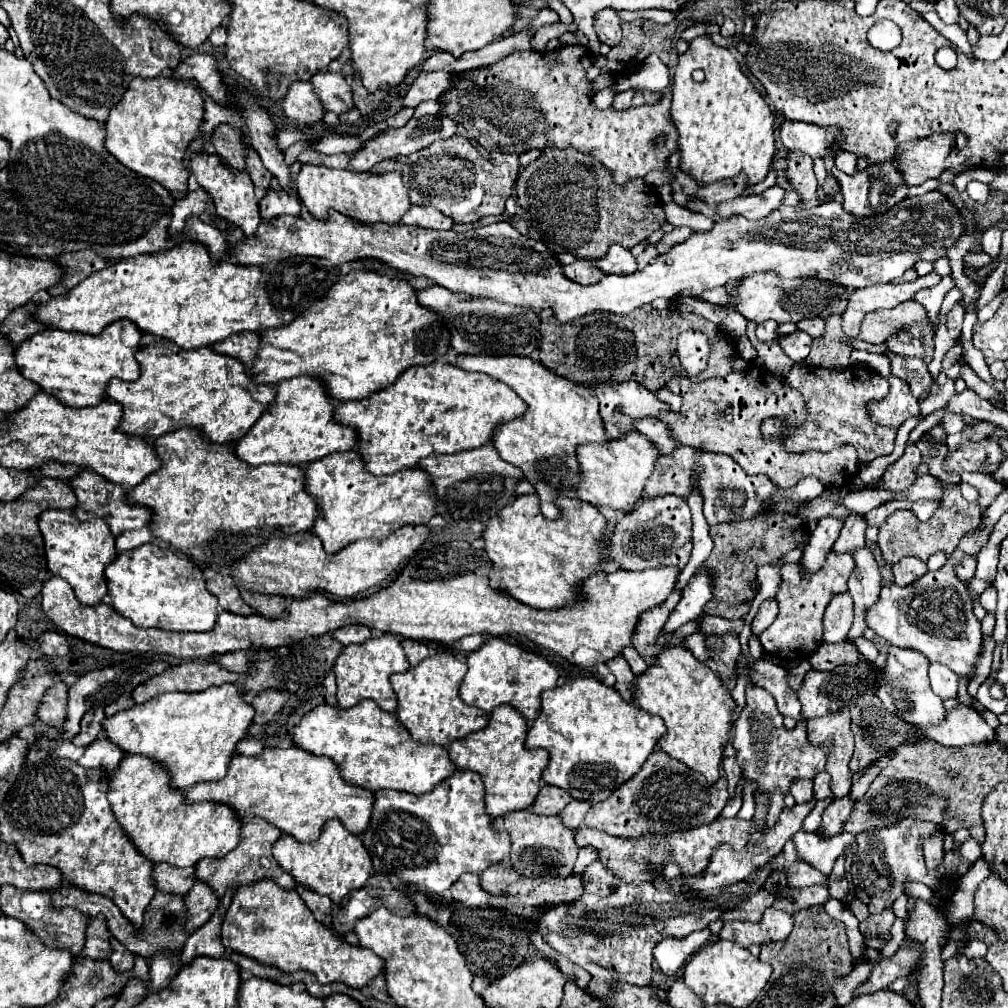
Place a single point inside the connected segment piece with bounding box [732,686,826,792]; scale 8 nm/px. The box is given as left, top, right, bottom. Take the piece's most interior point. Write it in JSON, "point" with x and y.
{"point":[768,753]}

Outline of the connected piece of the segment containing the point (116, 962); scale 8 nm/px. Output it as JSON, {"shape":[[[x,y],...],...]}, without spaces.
{"shape":[[[114,938],[110,940],[110,946],[112,946],[112,956],[108,960],[114,966],[114,970],[116,972],[130,972],[132,970],[132,962],[134,962],[134,954],[124,950],[124,946]]]}

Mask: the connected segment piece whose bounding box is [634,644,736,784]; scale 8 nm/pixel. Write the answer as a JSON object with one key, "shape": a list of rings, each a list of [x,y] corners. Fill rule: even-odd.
{"shape":[[[668,646],[658,654],[658,662],[638,676],[634,704],[664,720],[668,730],[658,742],[664,752],[700,772],[710,784],[720,778],[722,746],[730,740],[730,718],[736,704],[716,672],[696,660],[688,648]]]}

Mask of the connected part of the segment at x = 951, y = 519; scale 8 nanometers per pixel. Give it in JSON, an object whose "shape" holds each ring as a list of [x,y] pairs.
{"shape":[[[942,484],[942,490],[944,494],[942,494],[940,508],[926,524],[922,524],[912,514],[912,510],[896,510],[894,514],[890,514],[890,518],[886,518],[886,522],[880,526],[878,532],[878,548],[886,564],[892,566],[906,556],[914,556],[926,562],[932,554],[942,550],[946,552],[946,556],[950,556],[956,550],[962,534],[968,534],[970,530],[974,530],[974,526],[982,522],[980,506],[976,502],[966,502],[958,490],[958,484]]]}

